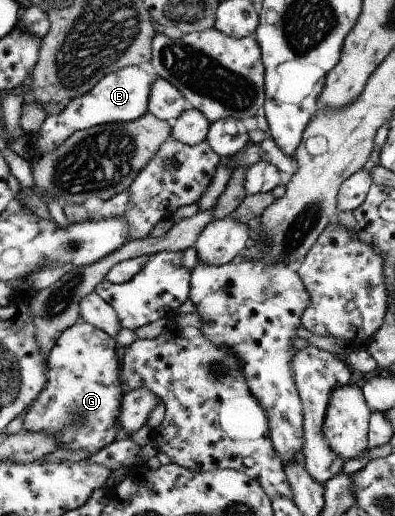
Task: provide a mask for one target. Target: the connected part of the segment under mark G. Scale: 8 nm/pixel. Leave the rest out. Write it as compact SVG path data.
M79 320L58 337L54 348L48 354L47 382L38 398L27 408L22 418L22 431L56 434L60 449L85 450L91 457L102 448L120 439L123 435L118 416L124 398L119 380L121 361L116 354L116 340L103 330Z

